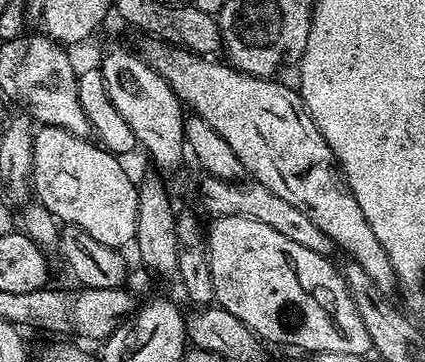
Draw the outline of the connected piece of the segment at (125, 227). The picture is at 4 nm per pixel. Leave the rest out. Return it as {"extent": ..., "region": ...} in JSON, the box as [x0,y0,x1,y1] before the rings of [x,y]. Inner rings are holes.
{"extent":[32,126,138,249],"region":[[[39,126],[33,132],[32,191],[37,202],[54,215],[59,224],[78,226],[104,246],[126,249],[137,233],[138,188],[122,168],[123,160],[89,138],[74,136],[60,127]]]}

